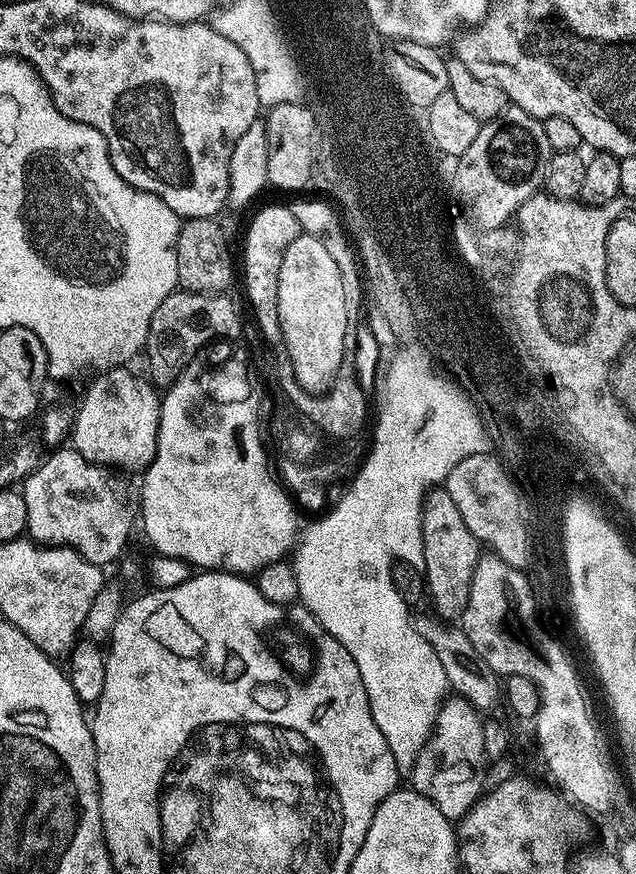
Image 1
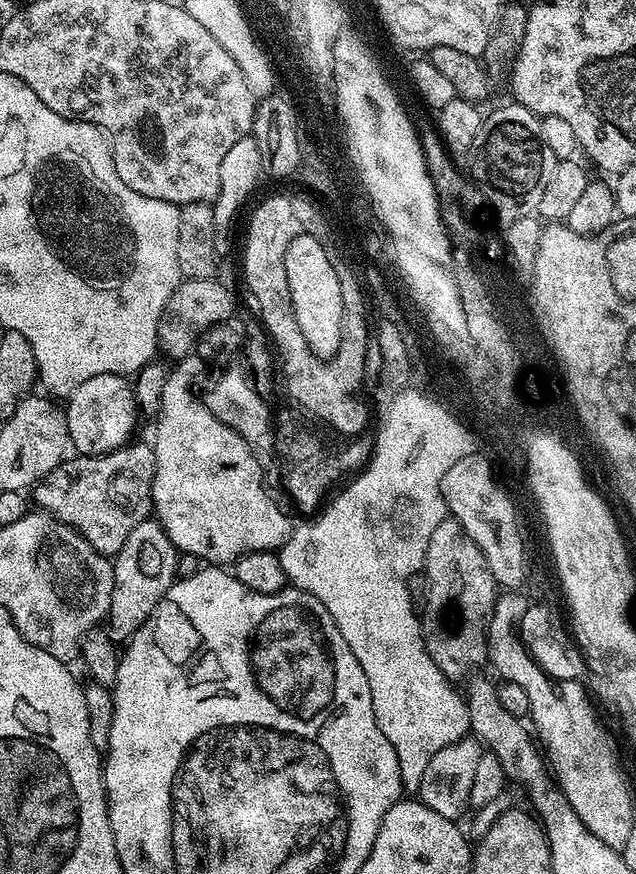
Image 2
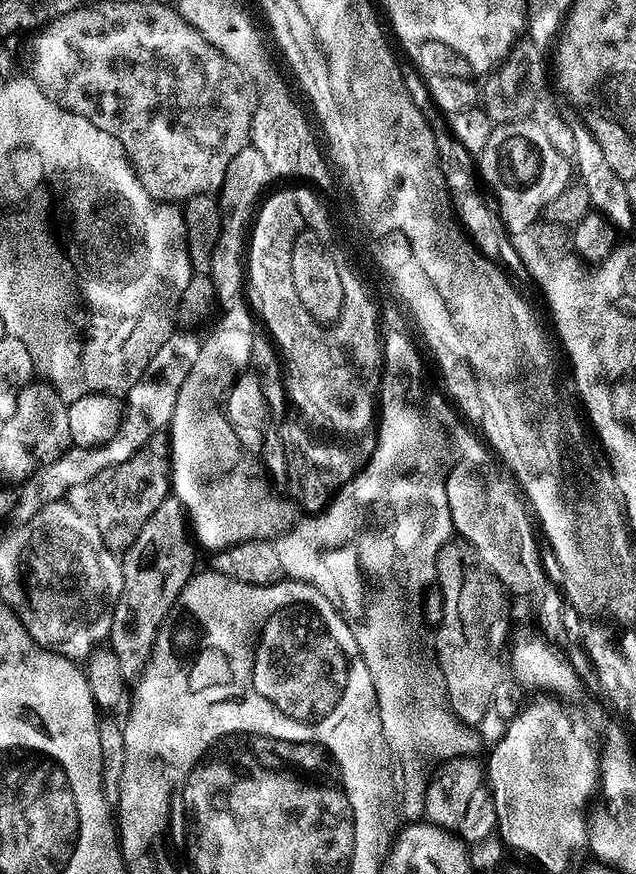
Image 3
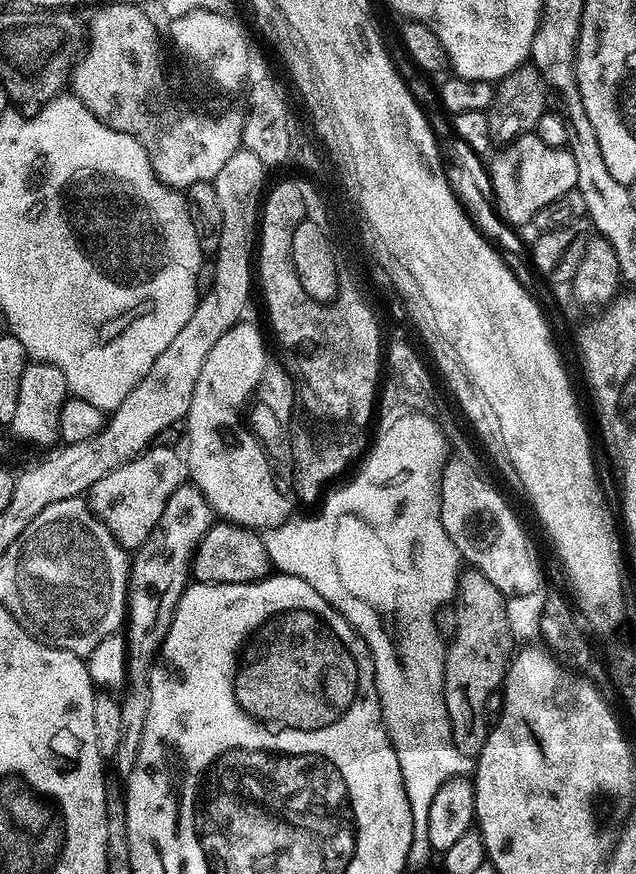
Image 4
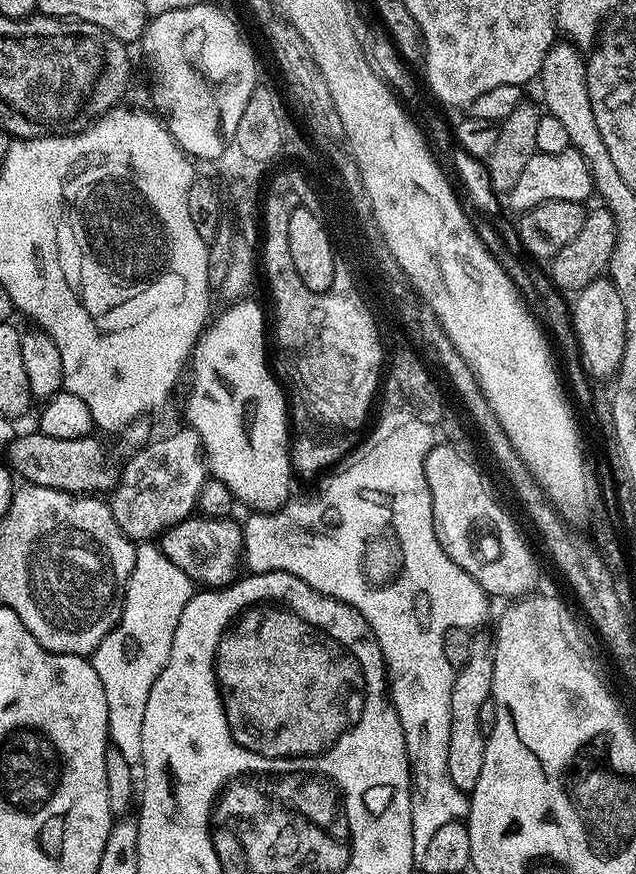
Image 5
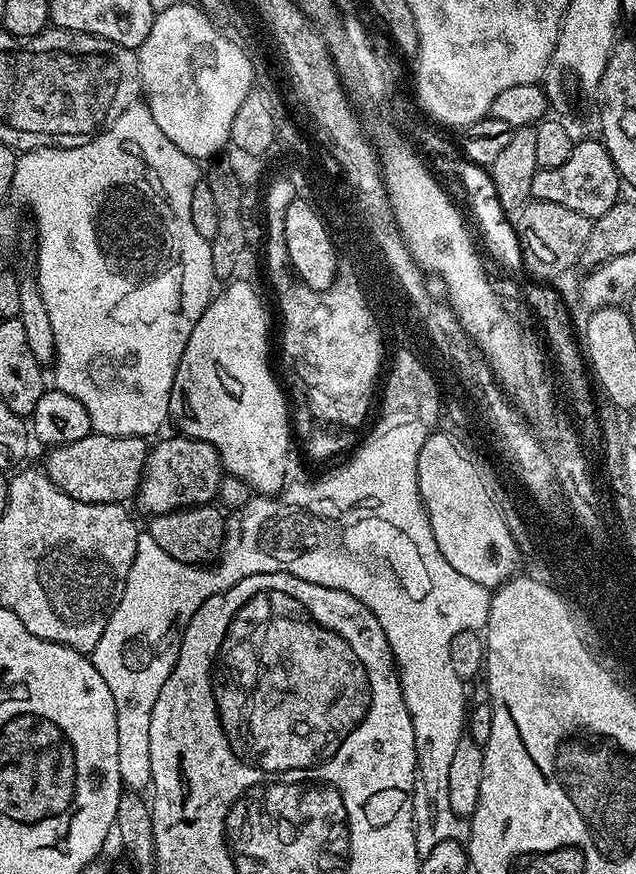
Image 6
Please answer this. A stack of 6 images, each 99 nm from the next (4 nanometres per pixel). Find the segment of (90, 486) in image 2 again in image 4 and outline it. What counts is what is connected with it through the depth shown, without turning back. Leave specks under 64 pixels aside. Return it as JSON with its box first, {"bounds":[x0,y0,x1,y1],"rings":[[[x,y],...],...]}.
{"bounds":[86,446,189,550],"rings":[[[149,446],[135,456],[132,460],[127,460],[120,467],[110,470],[106,478],[98,478],[94,486],[87,493],[86,499],[96,517],[107,526],[110,534],[125,550],[135,550],[140,548],[150,538],[150,534],[160,525],[162,512],[166,510],[166,502],[178,486],[182,486],[189,479],[188,466],[183,455],[180,456],[172,448],[156,448]]]}

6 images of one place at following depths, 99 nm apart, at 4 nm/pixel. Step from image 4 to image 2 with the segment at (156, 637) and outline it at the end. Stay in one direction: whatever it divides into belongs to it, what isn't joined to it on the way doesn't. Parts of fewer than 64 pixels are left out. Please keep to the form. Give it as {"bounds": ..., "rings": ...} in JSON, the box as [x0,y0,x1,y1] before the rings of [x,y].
{"bounds":[106,518,178,642],"rings":[[[155,518],[138,522],[130,530],[130,538],[118,550],[112,560],[114,570],[114,594],[110,598],[110,610],[106,617],[110,635],[116,642],[127,642],[150,618],[150,614],[162,602],[166,590],[176,583],[178,549],[163,525]]]}

